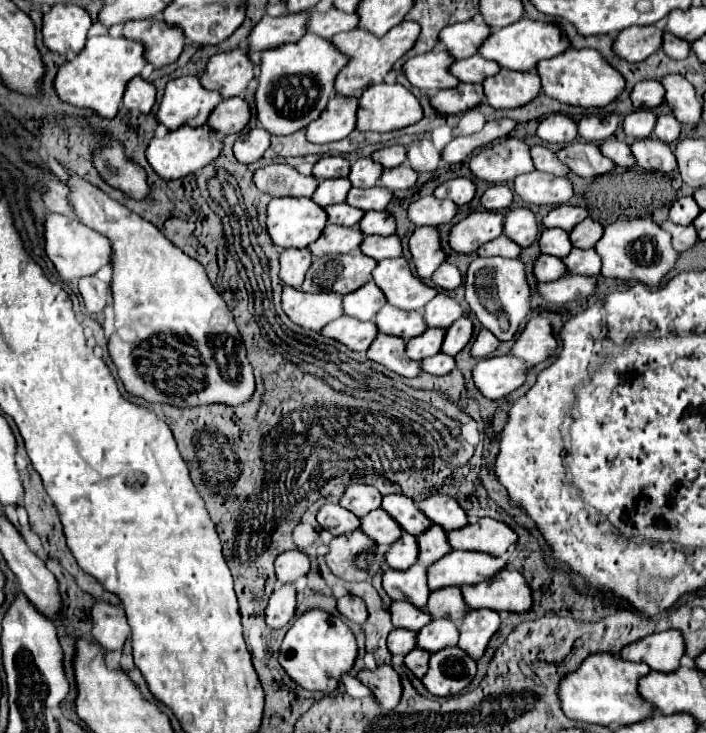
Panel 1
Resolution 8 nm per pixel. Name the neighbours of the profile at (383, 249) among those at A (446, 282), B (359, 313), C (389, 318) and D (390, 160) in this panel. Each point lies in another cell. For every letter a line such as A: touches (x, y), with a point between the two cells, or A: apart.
A: apart
B: apart
C: apart
D: apart

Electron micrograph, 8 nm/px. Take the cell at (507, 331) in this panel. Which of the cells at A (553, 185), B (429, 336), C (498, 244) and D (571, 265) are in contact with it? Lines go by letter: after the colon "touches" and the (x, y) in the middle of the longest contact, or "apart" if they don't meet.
A: apart
B: apart
C: touches (498, 256)
D: apart

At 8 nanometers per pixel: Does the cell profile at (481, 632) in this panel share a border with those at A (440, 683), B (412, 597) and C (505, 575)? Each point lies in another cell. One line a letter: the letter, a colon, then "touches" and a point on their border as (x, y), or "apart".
A: touches (465, 652)
B: apart
C: touches (485, 608)

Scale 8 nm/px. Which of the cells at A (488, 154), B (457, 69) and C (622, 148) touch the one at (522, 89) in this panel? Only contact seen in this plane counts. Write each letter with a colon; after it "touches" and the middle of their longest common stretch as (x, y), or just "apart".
A: apart
B: touches (490, 75)
C: apart

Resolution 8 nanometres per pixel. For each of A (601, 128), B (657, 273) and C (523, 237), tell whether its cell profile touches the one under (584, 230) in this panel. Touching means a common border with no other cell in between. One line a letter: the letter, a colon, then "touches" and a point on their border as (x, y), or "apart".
A: apart
B: touches (599, 238)
C: apart

